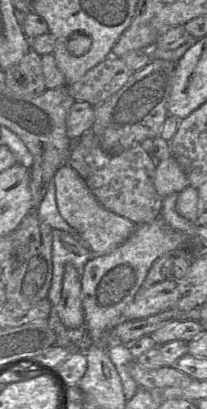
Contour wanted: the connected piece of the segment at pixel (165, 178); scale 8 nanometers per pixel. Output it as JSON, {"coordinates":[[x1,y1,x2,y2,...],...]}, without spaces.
{"coordinates":[[173,156,156,163,154,187,162,198,189,186,186,174]]}

